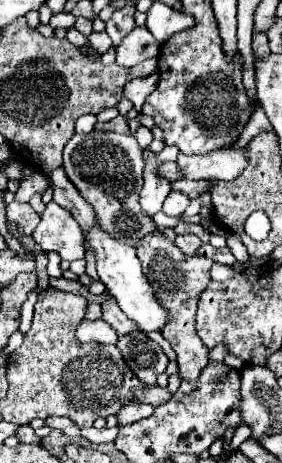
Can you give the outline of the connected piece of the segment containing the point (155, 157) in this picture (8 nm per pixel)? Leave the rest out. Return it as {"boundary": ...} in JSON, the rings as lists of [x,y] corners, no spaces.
{"boundary":[[[166,146],[160,154],[152,154],[148,158],[146,168],[144,168],[144,188],[140,192],[140,206],[142,206],[144,214],[154,216],[156,212],[162,210],[162,202],[172,188],[170,188],[168,180],[164,180],[156,174],[156,168],[160,162],[176,160],[176,156],[178,156],[176,146]]]}

